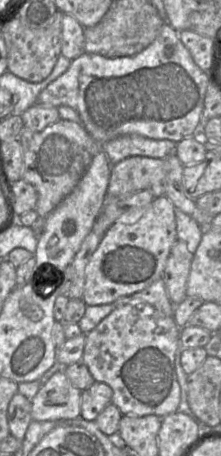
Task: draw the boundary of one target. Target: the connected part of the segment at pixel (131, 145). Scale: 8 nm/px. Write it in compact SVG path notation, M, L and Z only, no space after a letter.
M124 135L102 144L102 150L113 165L132 156L166 158L174 153L176 145L177 142L169 139Z

